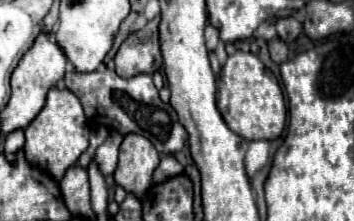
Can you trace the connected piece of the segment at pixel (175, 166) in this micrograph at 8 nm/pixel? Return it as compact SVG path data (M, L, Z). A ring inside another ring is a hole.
M167 154L167 156L163 156L159 168L153 174L153 184L161 184L161 182L165 182L177 174L183 174L183 164L179 160L175 160L175 156Z

